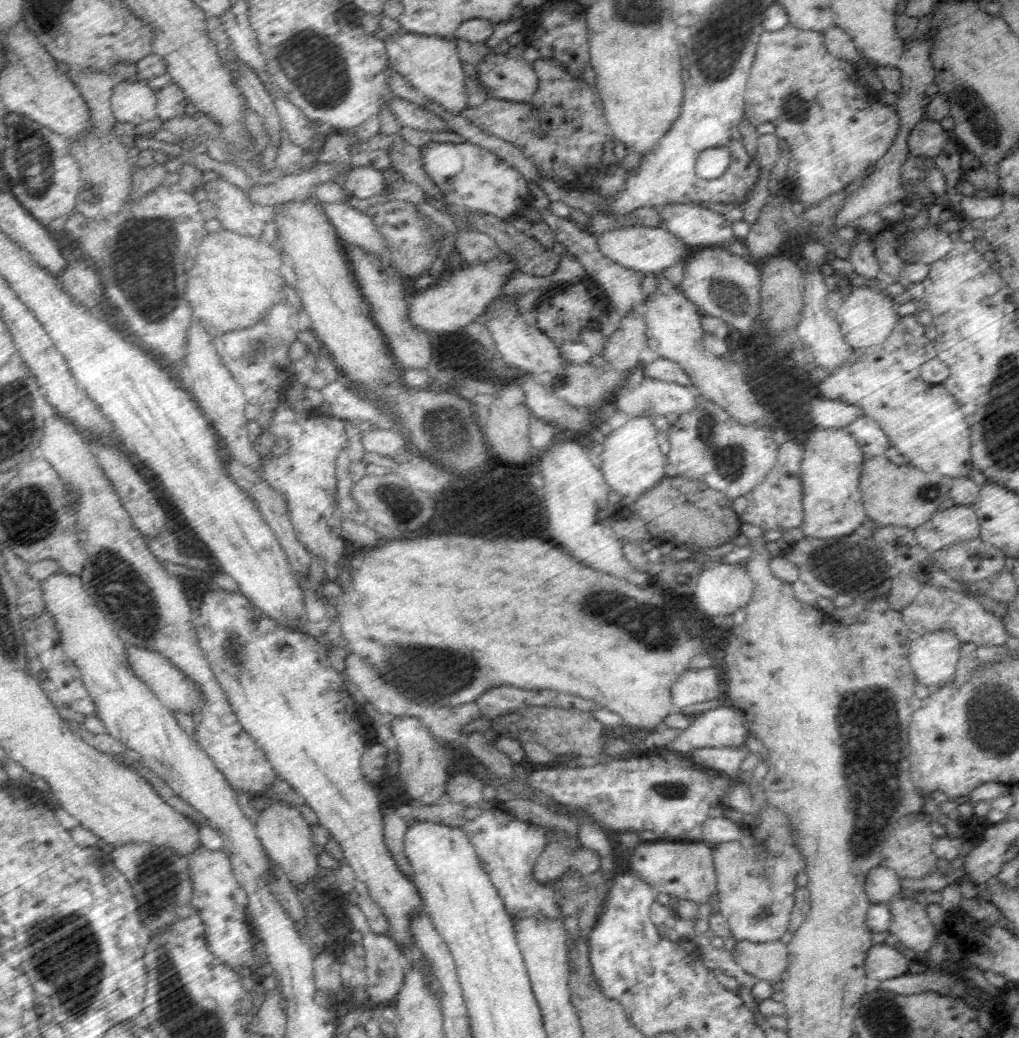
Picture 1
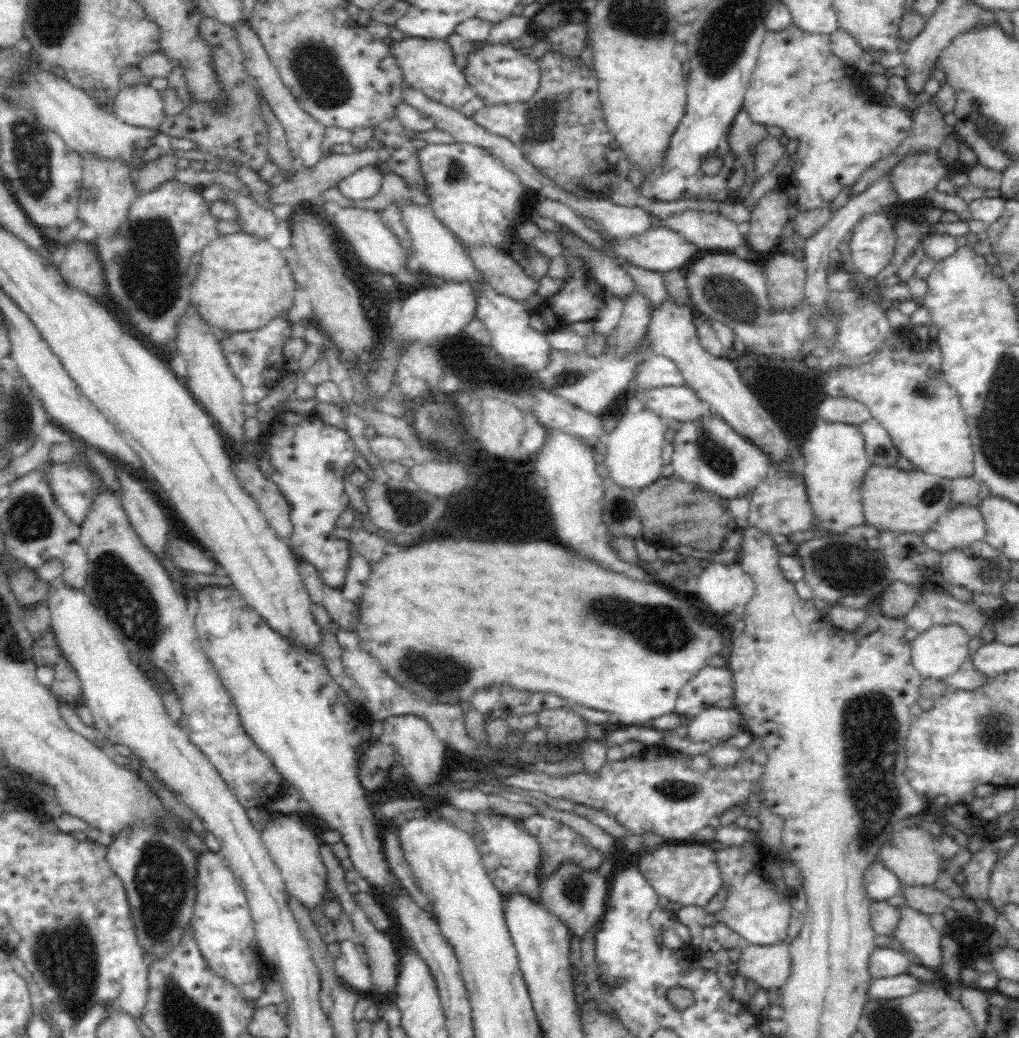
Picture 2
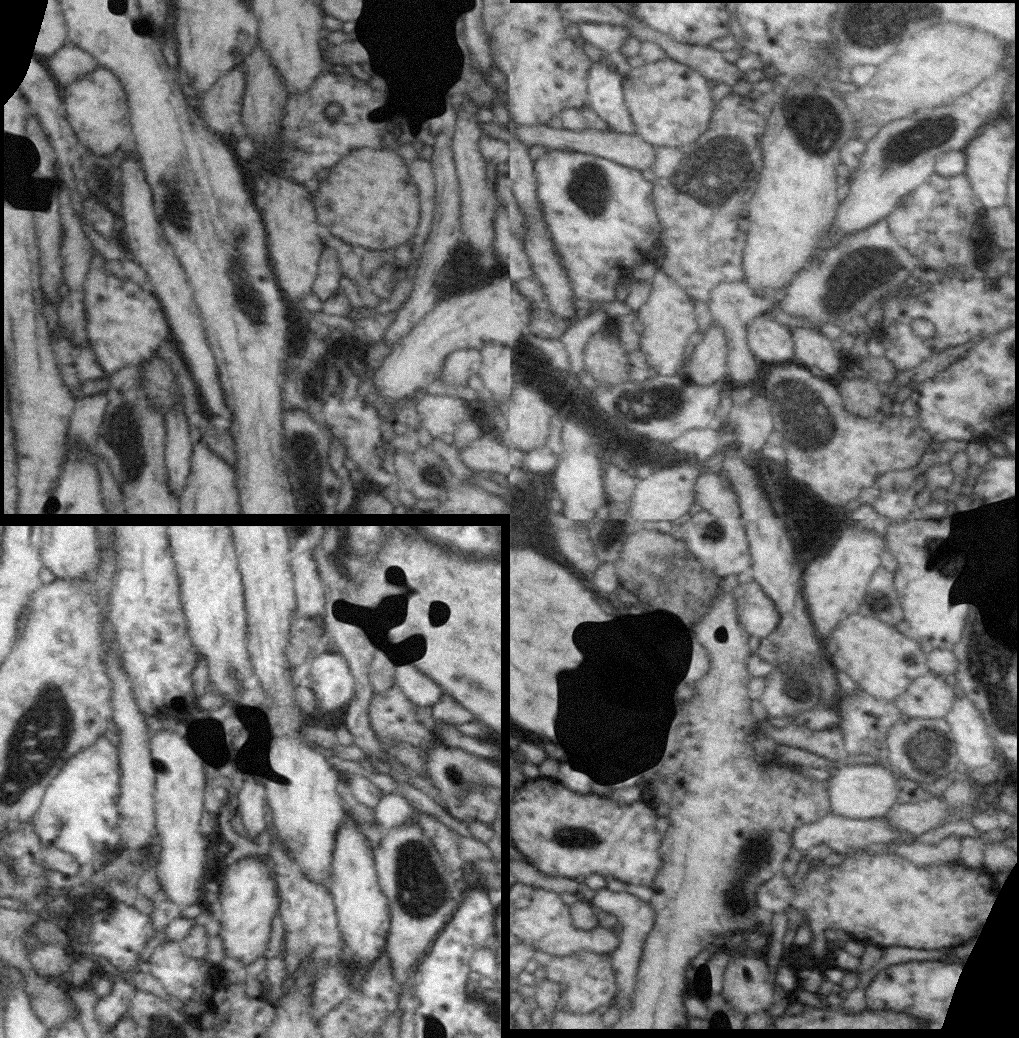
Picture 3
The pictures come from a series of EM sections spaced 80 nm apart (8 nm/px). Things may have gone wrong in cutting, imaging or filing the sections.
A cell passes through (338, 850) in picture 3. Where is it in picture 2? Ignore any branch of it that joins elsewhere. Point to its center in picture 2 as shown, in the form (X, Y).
(543, 943)

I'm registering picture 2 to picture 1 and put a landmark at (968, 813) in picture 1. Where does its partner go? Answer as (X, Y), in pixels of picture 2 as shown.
(968, 813)

